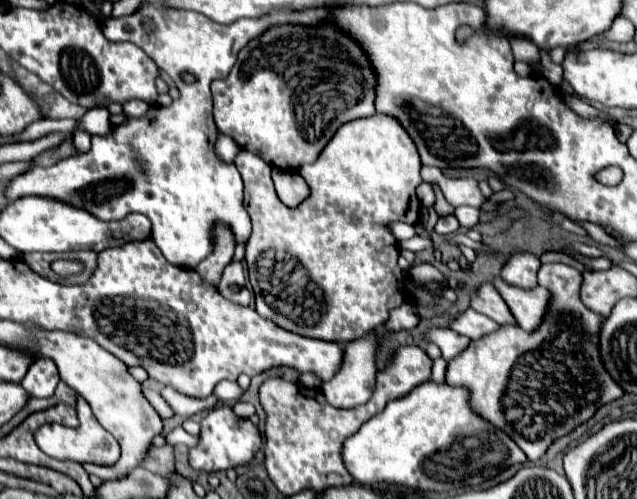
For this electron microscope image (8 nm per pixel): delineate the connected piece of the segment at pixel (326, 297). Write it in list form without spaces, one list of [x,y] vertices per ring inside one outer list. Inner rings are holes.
[[[375,114],[371,118],[343,124],[325,146],[325,152],[321,152],[313,164],[305,164],[305,168],[301,168],[301,176],[307,180],[311,196],[297,208],[289,208],[279,200],[271,180],[271,166],[259,156],[241,150],[235,158],[235,166],[239,166],[245,182],[243,204],[253,222],[245,260],[259,316],[275,322],[283,330],[307,338],[347,344],[381,326],[387,320],[389,310],[403,304],[405,290],[397,266],[399,252],[387,224],[395,220],[415,224],[419,220],[421,204],[415,196],[415,188],[421,184],[421,158],[415,142],[395,116]],[[295,260],[309,276],[295,276]]]

